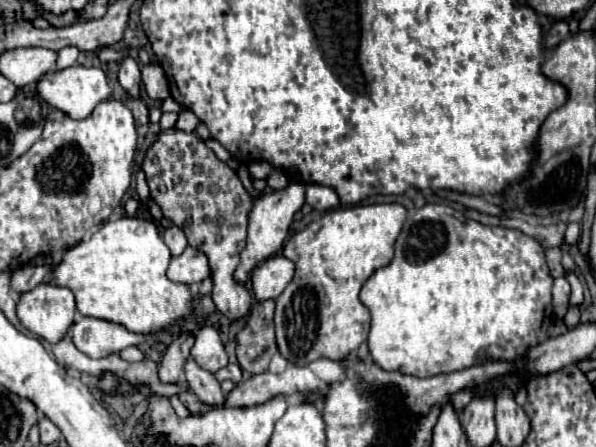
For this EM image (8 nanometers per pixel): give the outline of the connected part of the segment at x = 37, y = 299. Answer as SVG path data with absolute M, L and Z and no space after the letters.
M39 283L17 303L19 321L47 343L59 343L75 321L75 297L69 289Z

